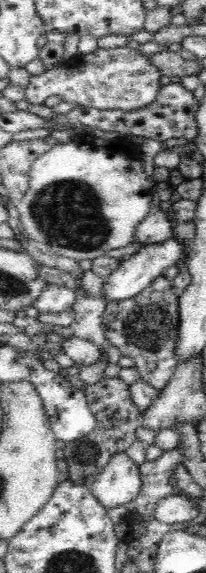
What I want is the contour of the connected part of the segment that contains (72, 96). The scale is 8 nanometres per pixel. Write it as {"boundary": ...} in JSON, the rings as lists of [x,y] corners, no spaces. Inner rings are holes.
{"boundary":[[[127,46],[97,48],[89,55],[75,55],[64,61],[63,65],[55,65],[41,75],[31,75],[30,84],[25,88],[24,100],[31,105],[41,105],[48,97],[60,95],[74,106],[93,107],[101,111],[137,111],[155,101],[161,89],[162,76],[155,64],[149,61],[148,55],[138,49]]]}

